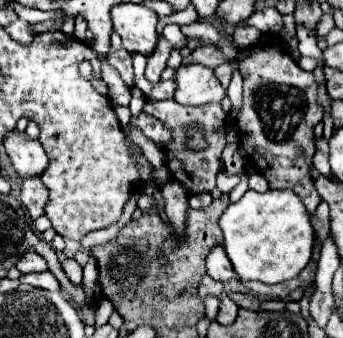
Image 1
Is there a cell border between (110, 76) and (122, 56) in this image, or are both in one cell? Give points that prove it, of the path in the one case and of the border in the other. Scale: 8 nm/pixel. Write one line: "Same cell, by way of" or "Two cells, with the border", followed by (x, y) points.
Two cells, with the border (107, 59), (108, 62), (120, 73), (120, 76), (123, 79), (124, 83), (126, 83), (126, 85), (130, 87)

